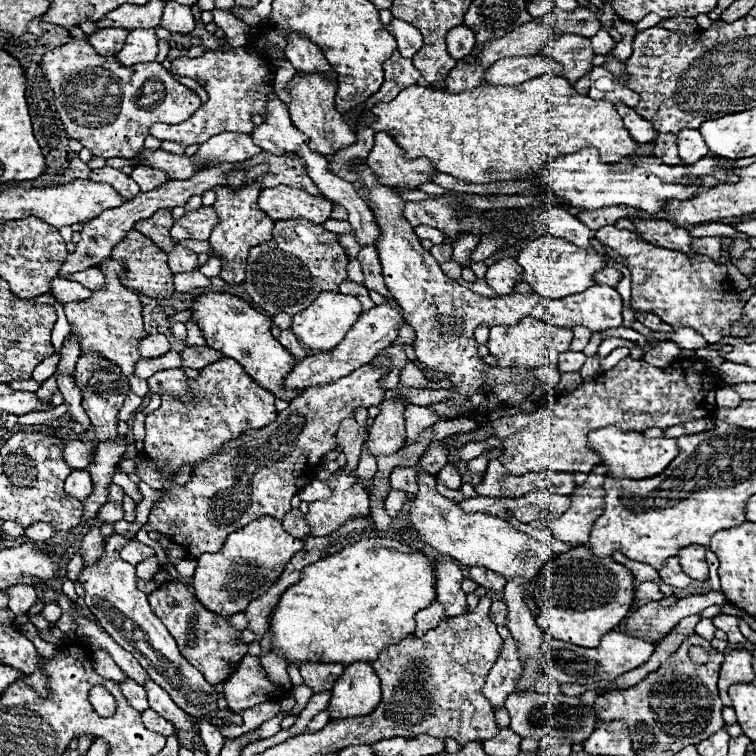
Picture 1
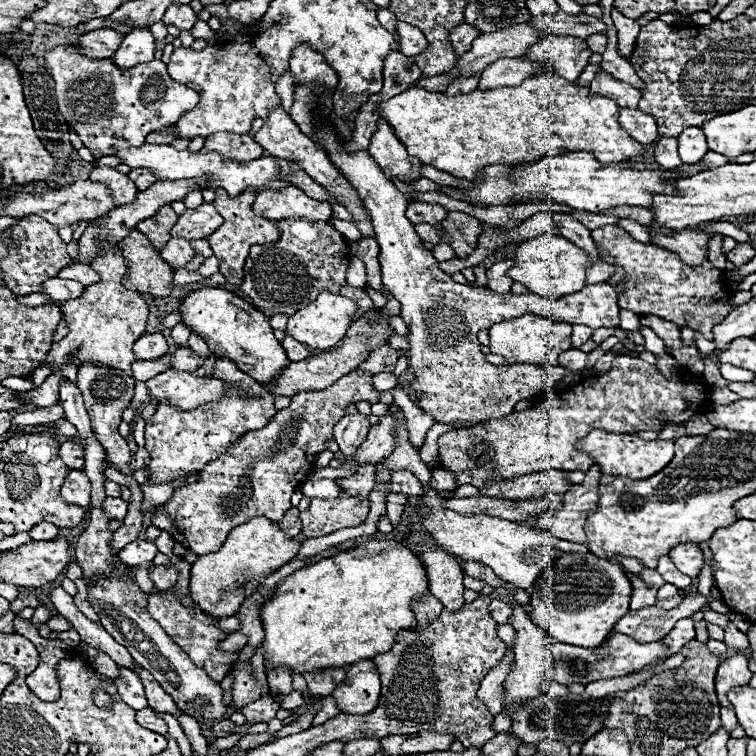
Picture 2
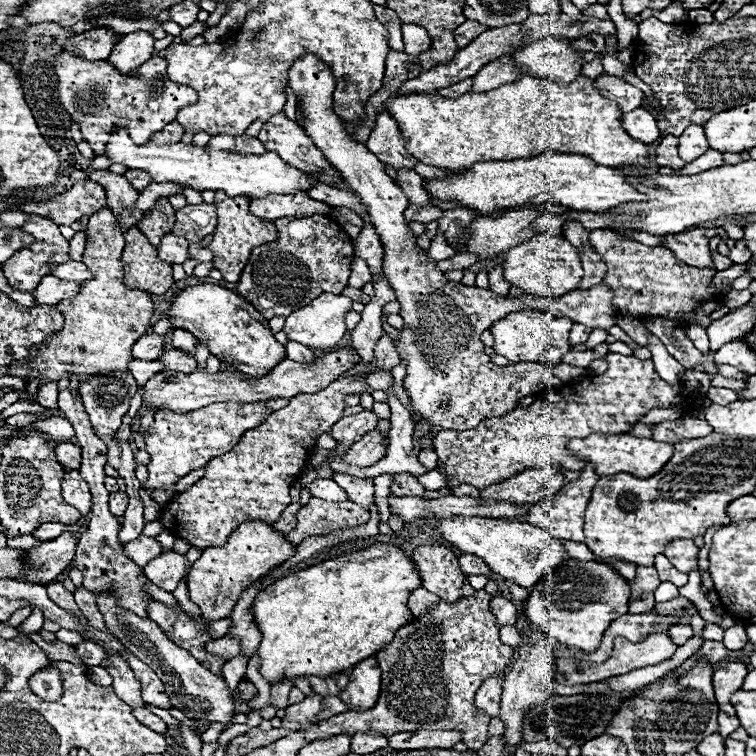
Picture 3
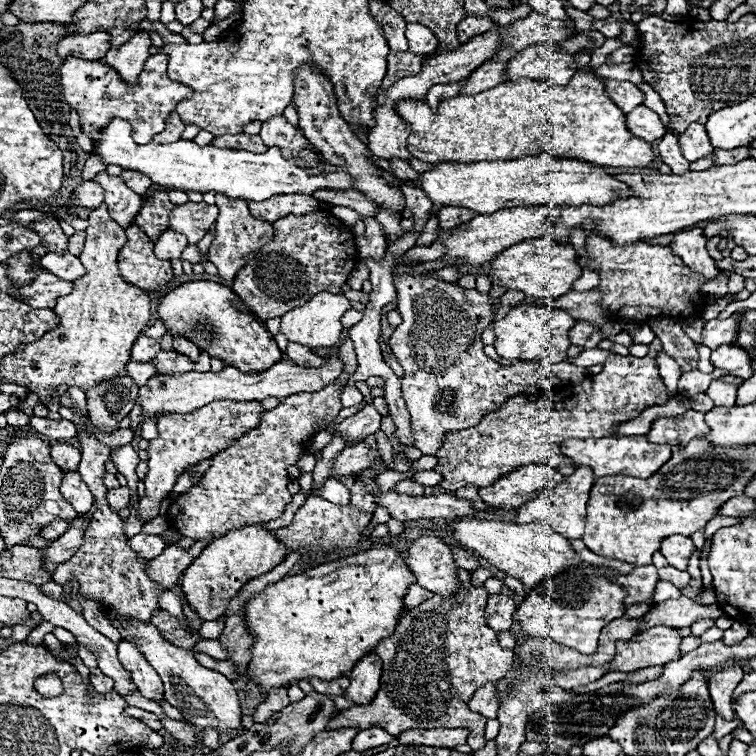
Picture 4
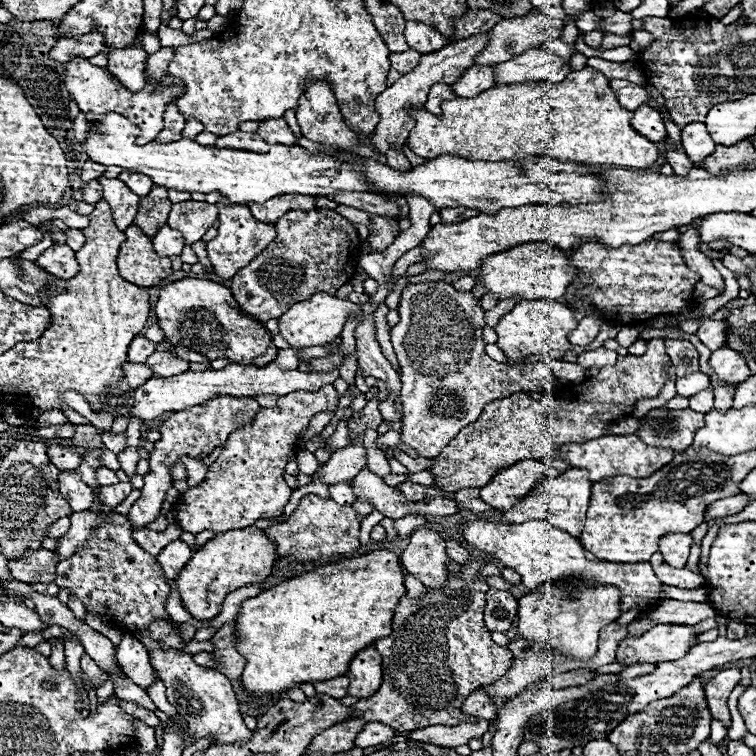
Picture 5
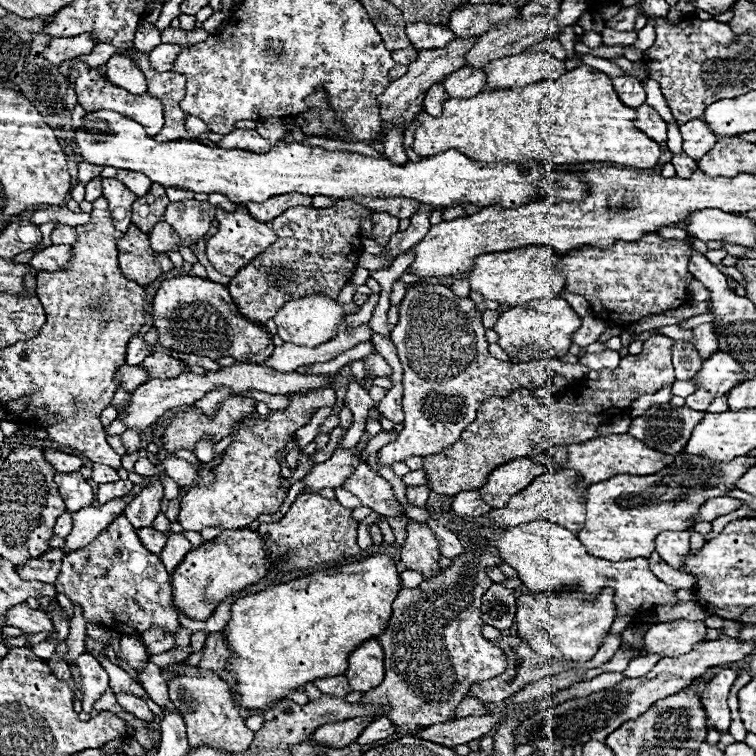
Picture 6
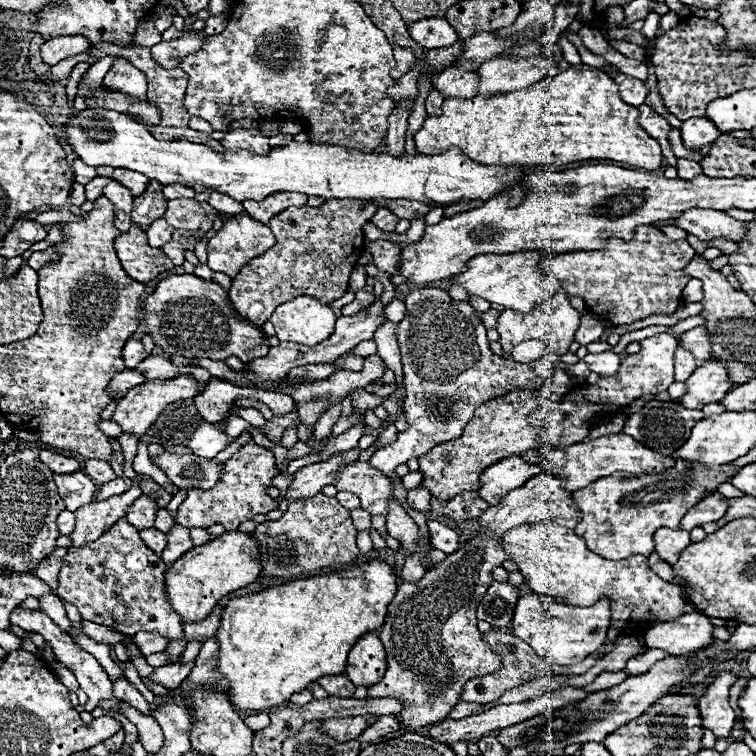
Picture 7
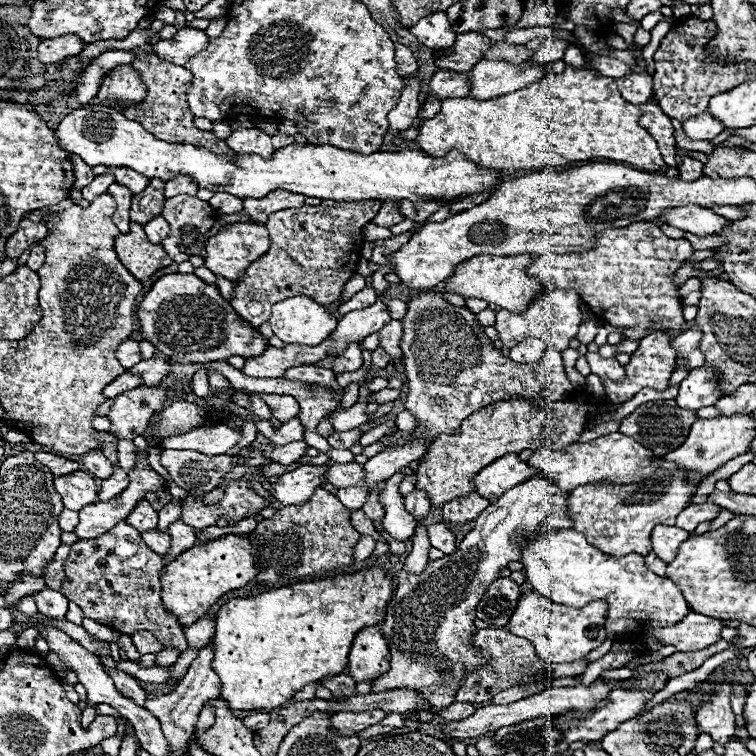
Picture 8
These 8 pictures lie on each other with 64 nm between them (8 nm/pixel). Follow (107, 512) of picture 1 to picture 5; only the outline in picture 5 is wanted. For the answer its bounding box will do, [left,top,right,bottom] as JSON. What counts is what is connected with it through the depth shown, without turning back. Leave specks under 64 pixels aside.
[100,482,132,508]

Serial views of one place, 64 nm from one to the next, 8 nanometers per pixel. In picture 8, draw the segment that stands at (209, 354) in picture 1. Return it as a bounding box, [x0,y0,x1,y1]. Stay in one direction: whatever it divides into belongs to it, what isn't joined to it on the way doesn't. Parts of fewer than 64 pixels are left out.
[128,358,172,386]

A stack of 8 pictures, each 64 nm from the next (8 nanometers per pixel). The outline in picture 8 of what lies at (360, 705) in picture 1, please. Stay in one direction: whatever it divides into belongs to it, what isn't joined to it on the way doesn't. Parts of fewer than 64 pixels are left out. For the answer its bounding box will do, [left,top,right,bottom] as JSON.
[348,626,388,682]

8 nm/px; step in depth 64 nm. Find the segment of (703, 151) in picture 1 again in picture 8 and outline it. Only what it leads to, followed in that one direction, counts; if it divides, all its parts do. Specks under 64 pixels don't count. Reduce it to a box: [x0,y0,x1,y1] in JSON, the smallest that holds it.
[682,112,724,140]

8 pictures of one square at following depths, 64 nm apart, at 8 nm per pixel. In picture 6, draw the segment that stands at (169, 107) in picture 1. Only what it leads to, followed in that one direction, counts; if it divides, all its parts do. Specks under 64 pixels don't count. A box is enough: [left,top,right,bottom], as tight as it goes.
[68,44,186,136]

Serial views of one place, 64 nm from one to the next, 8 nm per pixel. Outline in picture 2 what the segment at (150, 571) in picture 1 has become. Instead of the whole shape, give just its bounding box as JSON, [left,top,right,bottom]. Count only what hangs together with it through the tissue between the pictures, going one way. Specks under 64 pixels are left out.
[136,562,158,594]

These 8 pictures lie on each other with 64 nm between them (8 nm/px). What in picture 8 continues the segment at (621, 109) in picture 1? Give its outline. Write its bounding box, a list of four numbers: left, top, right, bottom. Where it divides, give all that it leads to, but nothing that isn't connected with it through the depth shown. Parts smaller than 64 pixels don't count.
[640,104,676,166]

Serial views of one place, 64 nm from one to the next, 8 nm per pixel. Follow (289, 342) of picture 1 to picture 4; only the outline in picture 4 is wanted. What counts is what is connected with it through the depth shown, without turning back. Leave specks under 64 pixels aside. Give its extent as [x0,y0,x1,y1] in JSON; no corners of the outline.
[286,342,324,366]

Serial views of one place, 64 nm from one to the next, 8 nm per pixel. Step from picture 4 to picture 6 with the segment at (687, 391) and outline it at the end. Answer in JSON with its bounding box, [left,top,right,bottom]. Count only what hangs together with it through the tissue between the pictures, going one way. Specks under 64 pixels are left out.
[674,380,698,398]

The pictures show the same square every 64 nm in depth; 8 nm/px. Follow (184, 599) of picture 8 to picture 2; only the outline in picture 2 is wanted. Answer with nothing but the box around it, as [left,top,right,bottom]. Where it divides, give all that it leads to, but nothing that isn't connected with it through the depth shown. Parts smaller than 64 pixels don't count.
[190,516,302,618]

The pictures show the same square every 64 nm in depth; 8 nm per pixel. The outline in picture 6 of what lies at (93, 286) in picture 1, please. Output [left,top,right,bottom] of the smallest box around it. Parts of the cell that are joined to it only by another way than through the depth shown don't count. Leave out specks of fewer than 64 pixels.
[30,246,70,272]

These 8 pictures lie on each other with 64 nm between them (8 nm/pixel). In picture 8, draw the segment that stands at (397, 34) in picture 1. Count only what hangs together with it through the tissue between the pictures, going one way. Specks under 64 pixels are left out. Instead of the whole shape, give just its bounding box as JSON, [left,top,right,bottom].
[410,12,456,50]

